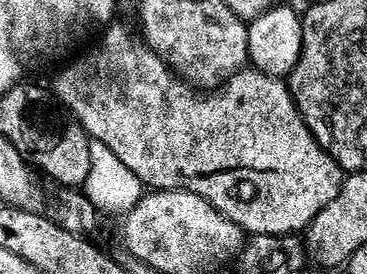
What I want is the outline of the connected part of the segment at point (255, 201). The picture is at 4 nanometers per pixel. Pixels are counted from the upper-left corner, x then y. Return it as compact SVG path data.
M112 25L107 28L104 40L97 51L89 53L85 59L76 59L65 71L56 75L54 94L65 108L84 126L93 140L104 142L121 159L122 163L136 174L144 185L152 182L153 188L161 191L189 191L204 198L212 206L230 218L232 222L243 227L245 232L258 235L256 237L277 237L276 235L296 235L304 231L324 210L331 208L344 190L345 172L341 171L338 164L320 148L320 142L312 136L312 131L305 123L300 111L296 107L296 100L290 90L289 84L282 79L275 79L272 75L263 75L255 69L245 69L223 84L222 89L215 93L201 93L193 89L177 72L166 62L164 56L153 51L143 42L139 43L124 27Z

